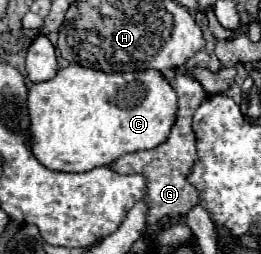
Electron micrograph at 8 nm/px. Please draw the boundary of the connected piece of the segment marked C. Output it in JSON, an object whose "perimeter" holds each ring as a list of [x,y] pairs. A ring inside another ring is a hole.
{"perimeter":[[[68,65],[56,73],[54,79],[28,85],[28,115],[30,139],[28,147],[34,157],[52,171],[84,173],[94,167],[108,165],[118,157],[142,149],[152,149],[168,139],[172,119],[176,119],[176,93],[166,77],[158,71],[134,73],[104,73],[80,65]]]}

